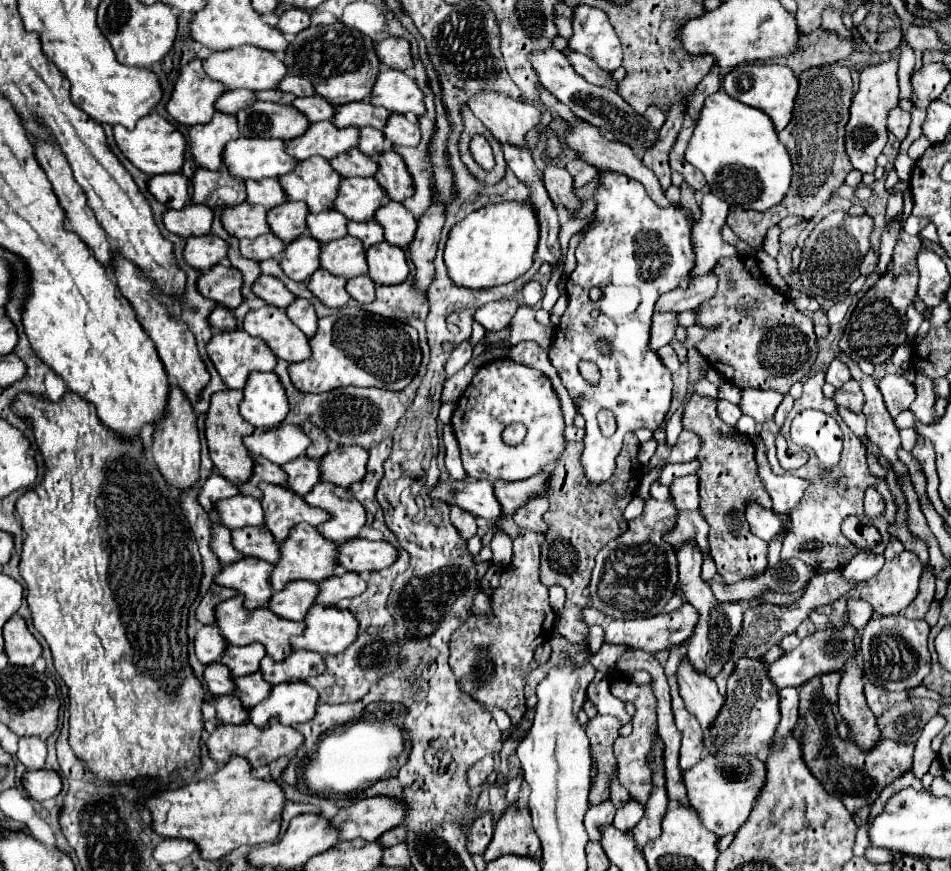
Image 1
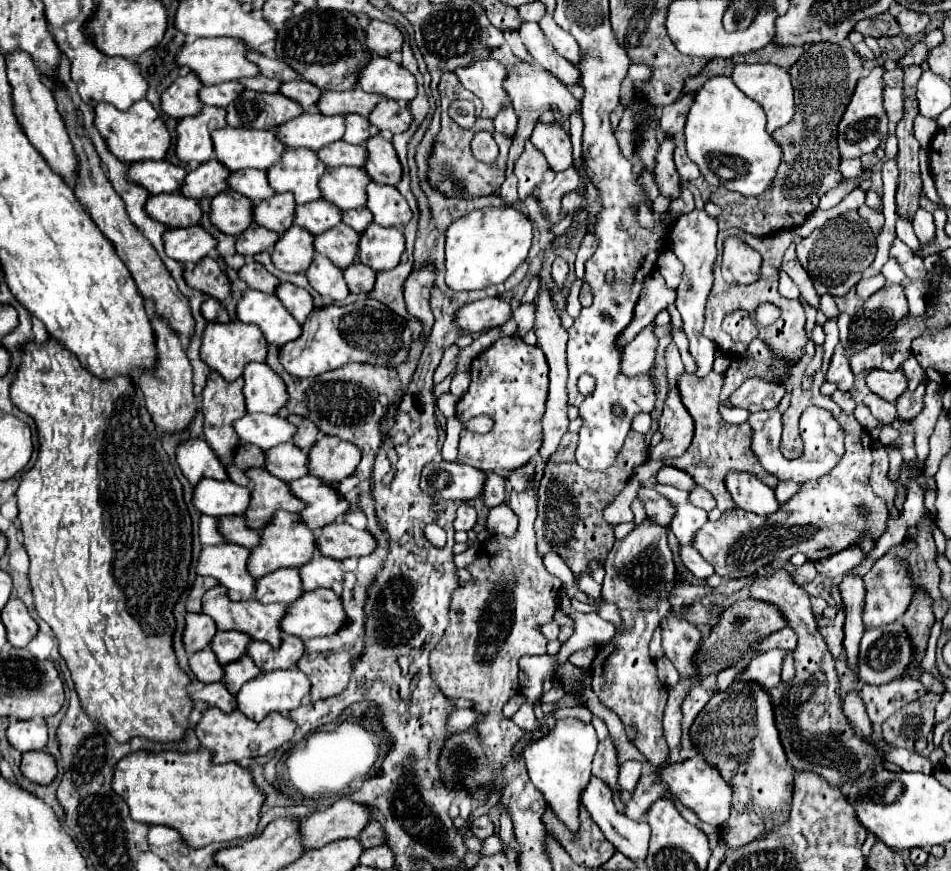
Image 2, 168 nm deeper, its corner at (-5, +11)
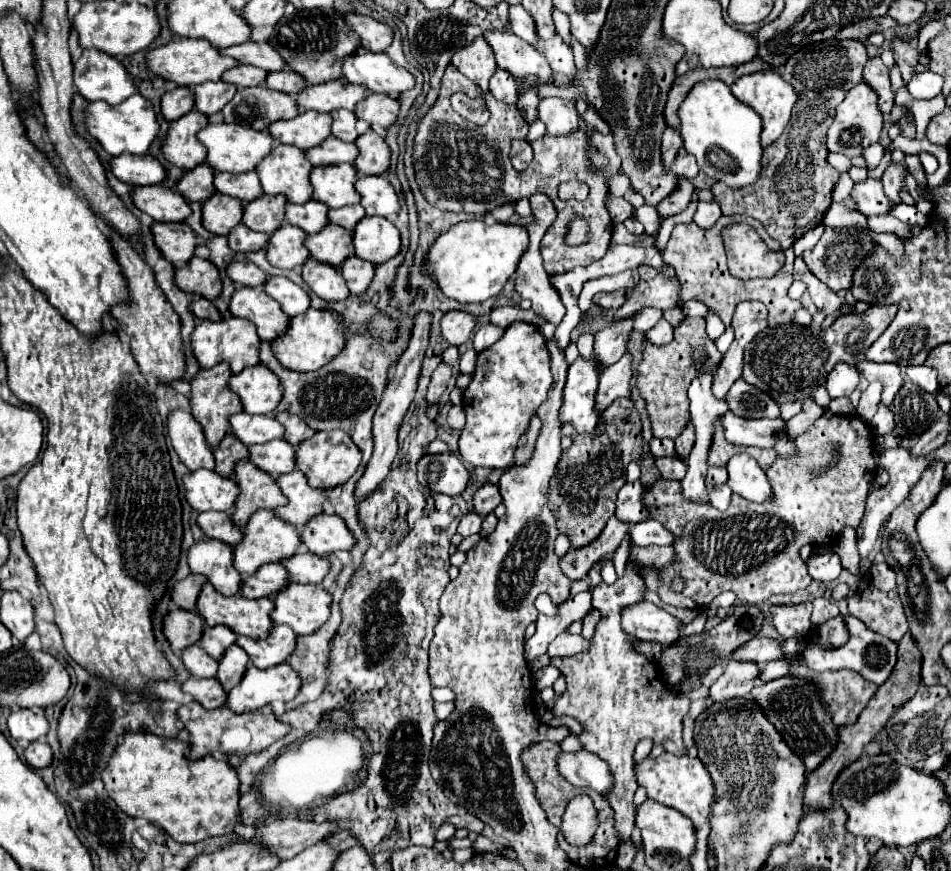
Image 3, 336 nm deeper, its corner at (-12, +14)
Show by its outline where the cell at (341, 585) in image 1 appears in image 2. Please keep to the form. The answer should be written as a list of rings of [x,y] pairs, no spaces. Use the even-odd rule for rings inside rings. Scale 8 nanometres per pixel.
[[[316,555],[312,557],[312,561],[308,561],[308,565],[300,567],[300,579],[304,591],[312,591],[316,587],[330,589],[334,581],[342,581],[340,561]]]

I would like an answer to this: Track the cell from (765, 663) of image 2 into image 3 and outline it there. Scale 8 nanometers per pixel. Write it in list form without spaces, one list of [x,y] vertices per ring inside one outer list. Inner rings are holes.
[[[727,662],[723,676],[709,688],[709,698],[713,702],[723,702],[731,698],[747,698],[759,680],[759,666],[755,662]]]

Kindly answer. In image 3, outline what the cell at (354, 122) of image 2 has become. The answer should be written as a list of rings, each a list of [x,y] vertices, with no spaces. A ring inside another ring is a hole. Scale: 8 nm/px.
[[[351,110],[335,112],[333,136],[341,138],[343,142],[355,142],[359,138],[359,132],[355,130],[355,122],[357,122],[357,116]]]

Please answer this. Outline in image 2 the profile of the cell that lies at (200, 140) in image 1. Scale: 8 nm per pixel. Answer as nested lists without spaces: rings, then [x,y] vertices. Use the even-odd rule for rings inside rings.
[[[202,107],[194,117],[184,117],[176,125],[176,157],[182,163],[204,163],[214,157],[210,131],[226,127],[226,111],[220,107]]]

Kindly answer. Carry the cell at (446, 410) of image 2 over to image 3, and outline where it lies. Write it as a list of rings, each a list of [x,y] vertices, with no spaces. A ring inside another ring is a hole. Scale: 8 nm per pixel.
[[[453,406],[449,410],[449,414],[447,414],[447,422],[449,422],[451,428],[461,430],[465,426],[465,412],[463,412],[463,408],[461,406]]]

